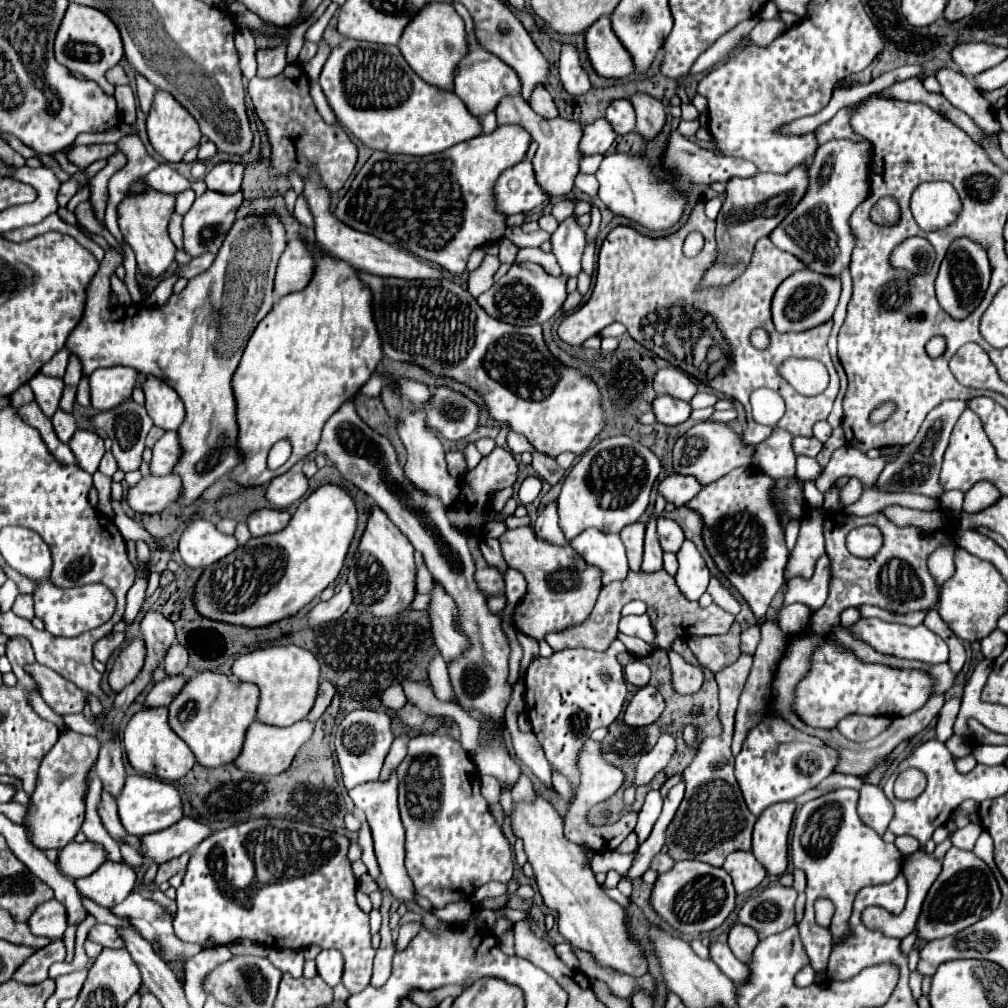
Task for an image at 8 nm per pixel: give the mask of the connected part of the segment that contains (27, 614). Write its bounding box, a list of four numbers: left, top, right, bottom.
[12,594,34,620]

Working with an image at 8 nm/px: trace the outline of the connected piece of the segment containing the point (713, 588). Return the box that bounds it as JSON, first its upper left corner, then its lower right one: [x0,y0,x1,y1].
[708,578,740,632]

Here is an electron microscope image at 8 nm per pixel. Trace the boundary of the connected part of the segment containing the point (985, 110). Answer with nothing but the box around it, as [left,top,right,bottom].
[936,68,1000,134]

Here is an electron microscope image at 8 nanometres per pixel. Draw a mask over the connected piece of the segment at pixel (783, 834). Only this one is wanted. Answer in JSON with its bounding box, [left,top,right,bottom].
[752,802,794,876]

